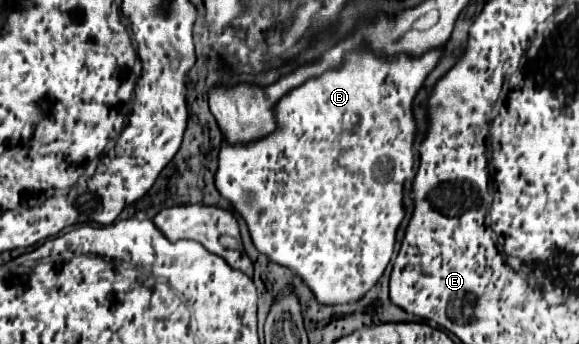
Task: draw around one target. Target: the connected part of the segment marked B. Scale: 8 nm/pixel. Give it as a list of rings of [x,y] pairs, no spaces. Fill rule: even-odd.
[[[360,49],[352,51],[346,55],[346,61],[342,69],[332,69],[326,71],[318,79],[310,79],[304,85],[296,87],[290,91],[286,97],[280,99],[276,105],[276,119],[278,119],[278,129],[268,135],[262,141],[254,141],[250,145],[228,145],[226,141],[222,143],[220,157],[218,157],[218,171],[216,171],[216,189],[220,191],[222,197],[226,197],[234,209],[244,217],[248,223],[252,241],[256,249],[264,255],[268,255],[272,261],[288,267],[294,275],[300,275],[304,283],[314,291],[316,299],[324,305],[338,305],[338,303],[350,303],[360,299],[384,273],[392,253],[394,253],[394,241],[396,241],[396,229],[404,217],[402,209],[402,185],[409,176],[414,176],[413,165],[416,152],[412,152],[417,133],[417,124],[412,111],[412,99],[416,97],[418,89],[422,87],[426,75],[434,69],[442,55],[442,49],[434,49],[424,53],[422,57],[376,57],[374,53]],[[342,133],[348,133],[346,137],[340,137]]]

